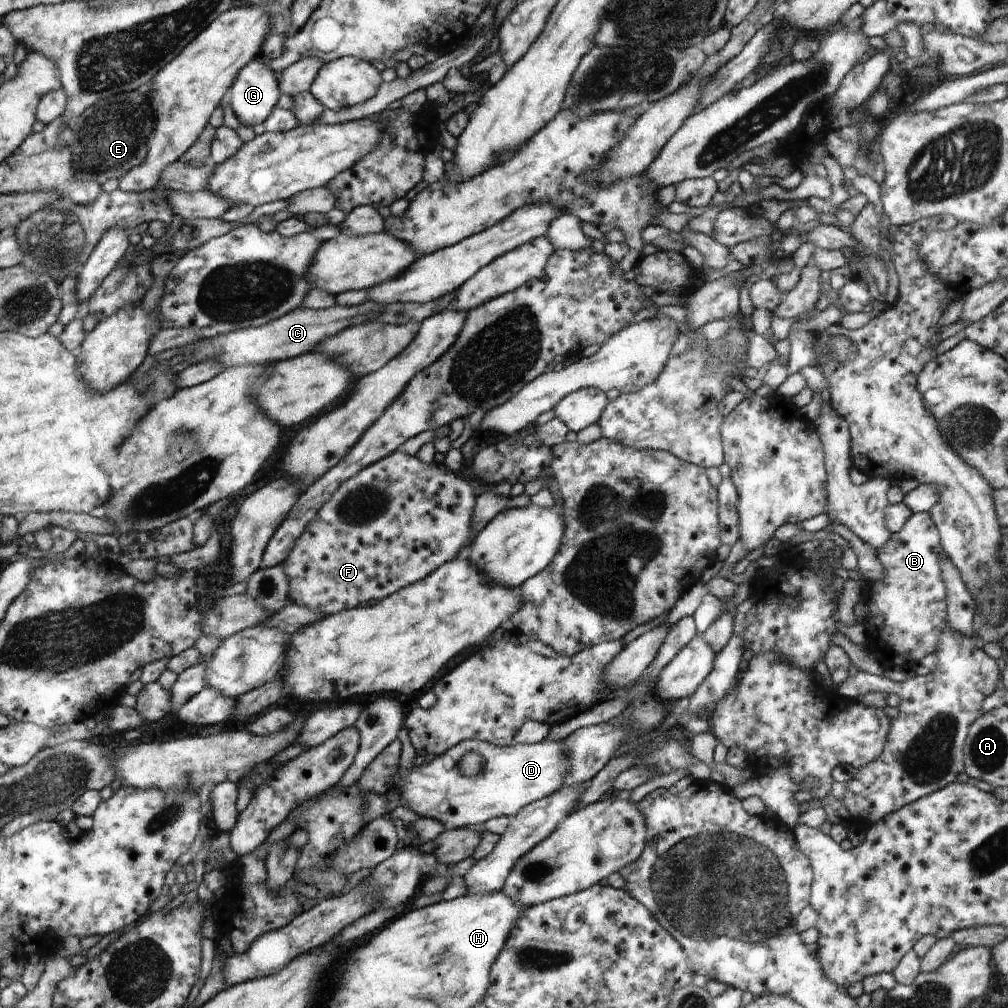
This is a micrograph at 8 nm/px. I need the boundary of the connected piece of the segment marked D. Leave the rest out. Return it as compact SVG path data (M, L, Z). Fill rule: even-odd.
M466 739L444 754L435 757L430 763L424 762L419 767L414 765L404 774L396 771L390 778L391 787L386 794L392 795L396 804L410 808L414 814L441 822L445 830L469 828L471 831L480 832L486 820L498 818L498 816L516 816L527 804L535 803L551 795L554 790L562 788L563 780L567 778L570 767L566 749L563 748L563 740L550 742L544 739L534 744L516 743L515 746L501 747L486 741ZM466 752L476 753L483 760L481 771L476 776L461 774L460 761Z

